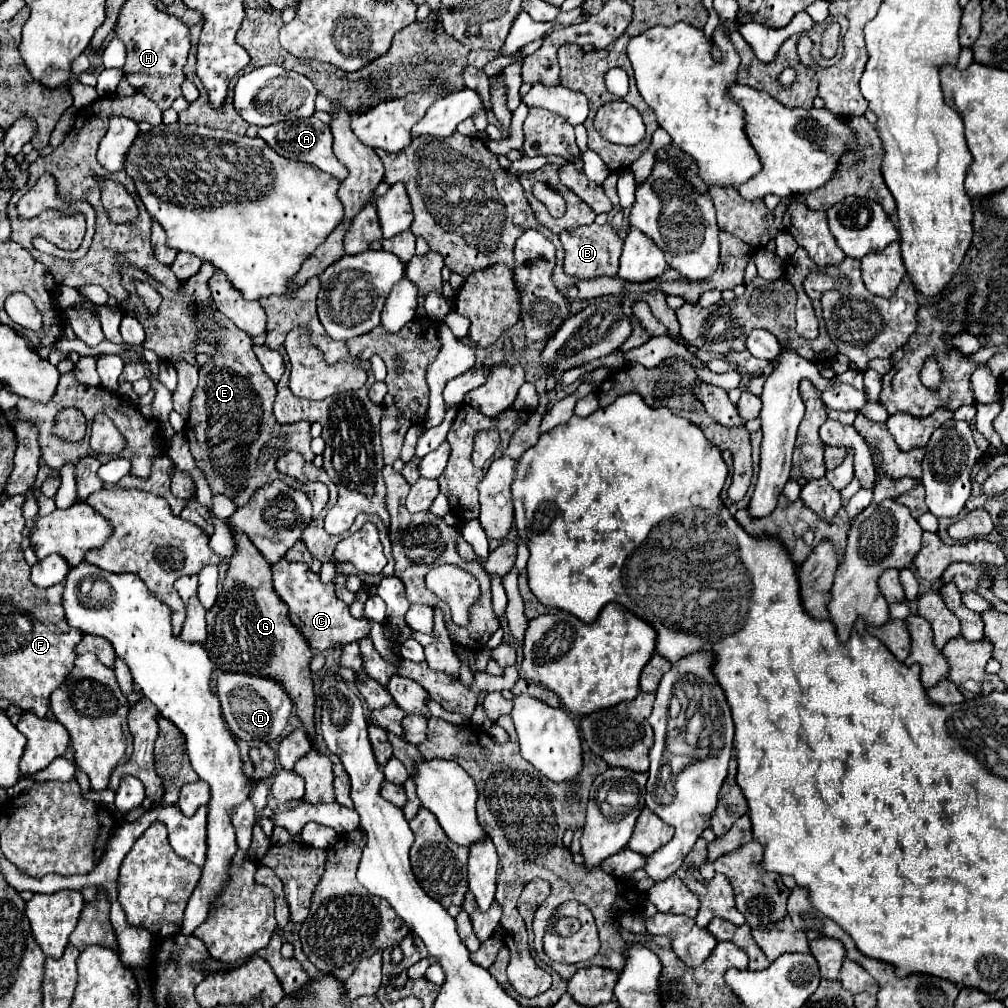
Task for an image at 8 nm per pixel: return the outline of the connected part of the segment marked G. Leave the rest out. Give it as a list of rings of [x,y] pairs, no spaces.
[[[235,533],[235,551],[229,561],[227,577],[223,581],[223,593],[219,593],[215,605],[207,611],[207,641],[205,649],[219,671],[231,673],[263,673],[277,677],[285,683],[285,691],[291,695],[297,715],[307,727],[309,737],[315,737],[313,707],[315,693],[309,671],[313,651],[301,631],[289,621],[287,605],[277,597],[271,583],[271,565],[257,551],[245,533]]]

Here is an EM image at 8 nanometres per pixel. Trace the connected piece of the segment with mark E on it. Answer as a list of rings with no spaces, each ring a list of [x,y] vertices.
[[[215,313],[215,323],[211,329],[213,335],[207,335],[207,343],[217,347],[217,353],[211,355],[211,361],[201,367],[199,385],[195,389],[193,401],[191,401],[191,417],[185,425],[185,437],[191,447],[191,455],[197,463],[197,467],[207,475],[211,491],[223,493],[231,497],[237,507],[245,505],[255,489],[259,489],[265,483],[271,483],[273,479],[281,479],[290,487],[307,491],[313,503],[313,517],[321,513],[329,499],[329,491],[323,483],[315,481],[297,481],[285,477],[275,469],[273,457],[267,465],[259,467],[257,463],[251,465],[247,459],[243,459],[243,447],[233,449],[233,441],[243,441],[243,433],[249,433],[249,429],[273,429],[273,433],[287,433],[289,441],[283,451],[297,451],[303,455],[307,463],[313,463],[315,453],[311,451],[311,435],[309,435],[309,423],[297,421],[297,425],[279,425],[273,417],[273,399],[275,399],[275,383],[267,377],[263,371],[257,355],[253,353],[251,337],[237,329],[225,315]]]

